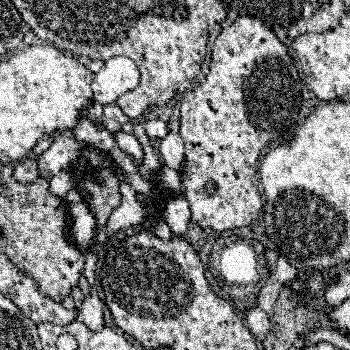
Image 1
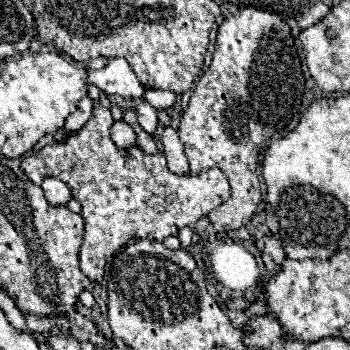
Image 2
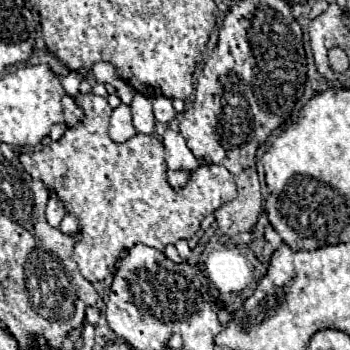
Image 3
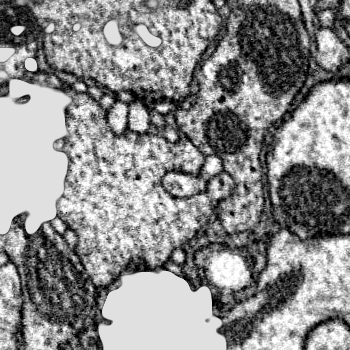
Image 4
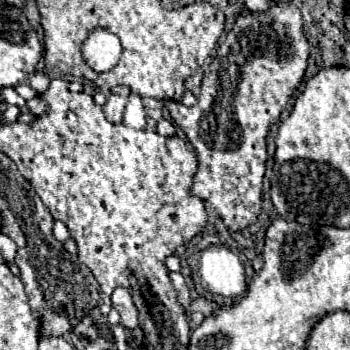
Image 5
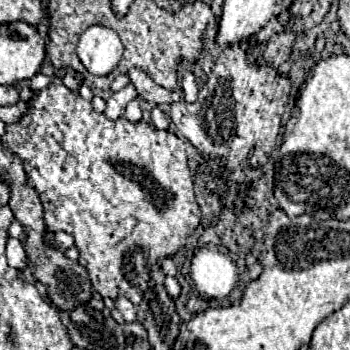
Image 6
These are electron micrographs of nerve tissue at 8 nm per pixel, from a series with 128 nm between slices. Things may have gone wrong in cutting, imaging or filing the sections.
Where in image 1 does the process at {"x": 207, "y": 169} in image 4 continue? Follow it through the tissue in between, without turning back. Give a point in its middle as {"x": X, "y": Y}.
{"x": 172, "y": 148}

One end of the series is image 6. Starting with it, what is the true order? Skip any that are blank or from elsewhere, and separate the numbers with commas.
6, 5, 4, 3, 2, 1

